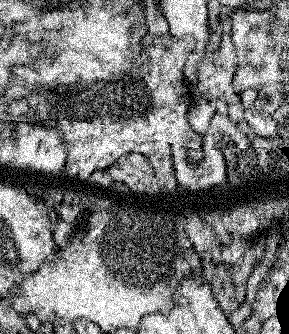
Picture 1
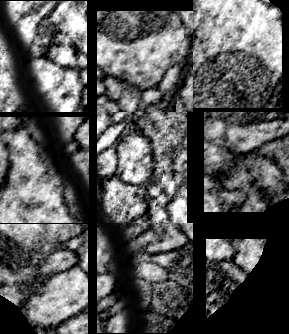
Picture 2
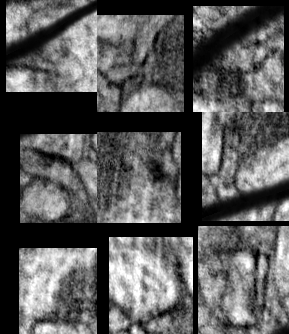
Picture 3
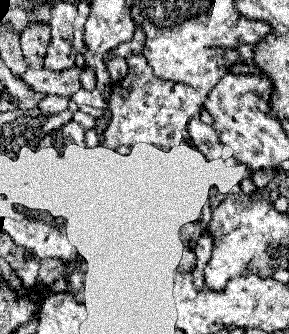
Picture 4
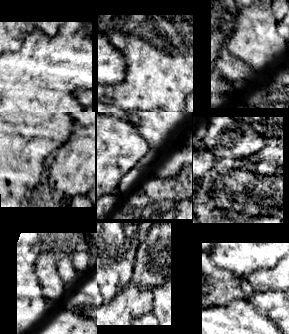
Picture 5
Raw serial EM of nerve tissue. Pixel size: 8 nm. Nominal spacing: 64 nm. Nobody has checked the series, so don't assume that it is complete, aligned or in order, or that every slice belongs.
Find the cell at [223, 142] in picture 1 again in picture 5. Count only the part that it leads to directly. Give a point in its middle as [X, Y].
[229, 139]

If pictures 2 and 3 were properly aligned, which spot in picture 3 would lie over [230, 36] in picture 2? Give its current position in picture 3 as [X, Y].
[136, 204]

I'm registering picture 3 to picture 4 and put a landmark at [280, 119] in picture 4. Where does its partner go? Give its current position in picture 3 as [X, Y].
[159, 256]

